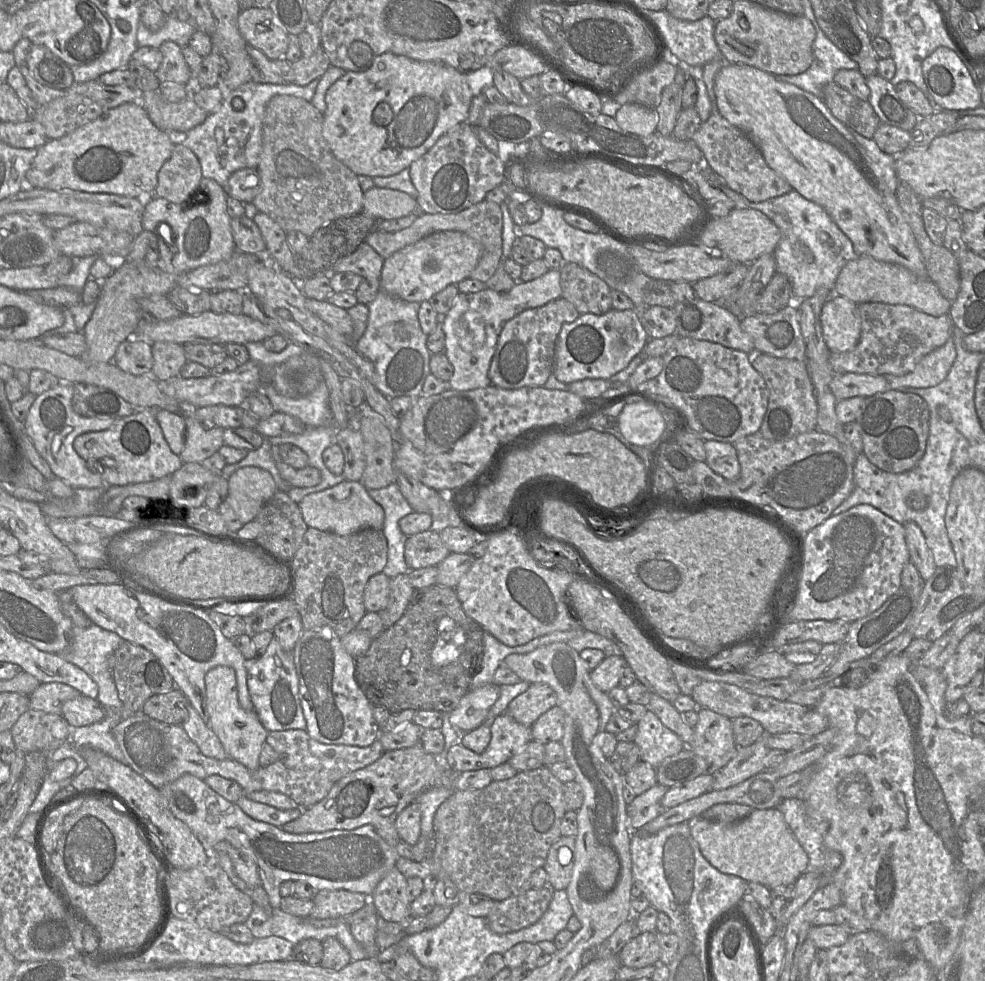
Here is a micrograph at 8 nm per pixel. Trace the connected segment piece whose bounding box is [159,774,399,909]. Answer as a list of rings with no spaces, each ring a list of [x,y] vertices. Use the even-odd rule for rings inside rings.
[[[184,774],[177,780],[165,785],[162,787],[160,790],[160,794],[164,798],[164,800],[167,803],[167,806],[169,810],[172,812],[172,814],[178,818],[179,820],[183,821],[195,834],[195,836],[205,845],[205,847],[211,852],[213,856],[217,859],[218,863],[220,866],[225,870],[227,875],[229,876],[230,880],[232,883],[235,885],[237,889],[239,889],[242,892],[248,892],[250,891],[250,896],[251,896],[251,888],[246,884],[245,881],[243,881],[235,872],[235,869],[233,867],[233,864],[230,860],[230,858],[225,855],[225,854],[217,854],[213,853],[213,847],[221,841],[227,841],[229,842],[232,846],[234,846],[236,849],[238,849],[240,852],[242,852],[244,855],[248,856],[251,858],[255,864],[257,865],[260,873],[260,878],[261,878],[261,885],[265,889],[268,898],[269,898],[269,903],[272,907],[272,909],[280,909],[280,904],[282,901],[282,896],[280,895],[279,892],[279,886],[282,882],[290,880],[290,881],[302,881],[308,883],[315,891],[321,891],[324,889],[328,890],[348,890],[351,892],[359,892],[363,893],[366,896],[370,898],[370,896],[373,894],[376,886],[378,883],[393,869],[396,868],[396,862],[398,860],[398,855],[395,852],[395,850],[388,844],[386,843],[375,831],[374,827],[372,825],[364,825],[359,828],[353,829],[353,830],[329,830],[326,832],[321,832],[321,833],[305,833],[305,834],[291,834],[283,831],[280,827],[276,827],[274,825],[257,821],[249,817],[247,814],[245,814],[238,805],[236,805],[233,802],[230,802],[220,796],[218,793],[216,793],[214,790],[212,790],[204,780],[199,779],[191,774]]]

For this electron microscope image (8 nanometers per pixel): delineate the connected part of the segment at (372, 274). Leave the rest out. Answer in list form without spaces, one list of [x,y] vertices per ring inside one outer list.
[[[363,242],[354,253],[339,260],[332,273],[354,273],[364,279],[380,279],[385,259],[368,243]]]

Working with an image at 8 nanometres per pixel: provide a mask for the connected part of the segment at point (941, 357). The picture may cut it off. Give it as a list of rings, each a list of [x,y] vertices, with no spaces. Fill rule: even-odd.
[[[951,336],[944,345],[924,356],[912,372],[903,376],[887,374],[884,377],[893,390],[903,387],[934,387],[948,376],[956,355],[954,339]]]

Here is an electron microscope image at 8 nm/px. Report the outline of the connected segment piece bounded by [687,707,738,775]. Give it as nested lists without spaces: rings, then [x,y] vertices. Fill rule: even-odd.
[[[698,707],[697,711],[698,722],[694,726],[694,737],[692,742],[687,744],[687,746],[690,747],[694,753],[705,759],[708,764],[708,770],[706,774],[714,775],[716,771],[724,767],[733,758],[738,748],[734,740],[731,719],[704,707]]]

